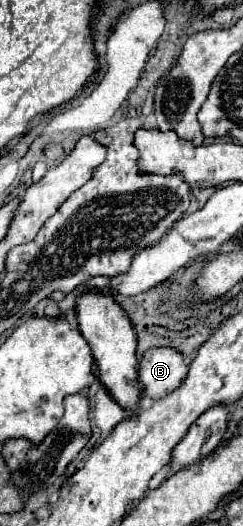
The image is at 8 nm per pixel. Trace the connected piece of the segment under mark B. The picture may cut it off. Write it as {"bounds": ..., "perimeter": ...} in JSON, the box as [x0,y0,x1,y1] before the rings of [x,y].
{"bounds":[140,347,188,399],"perimeter":[[[154,347],[140,359],[140,383],[144,385],[144,397],[162,399],[172,393],[186,377],[188,365],[184,355],[174,347]]]}

